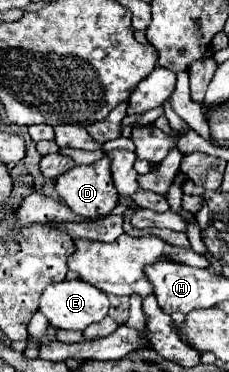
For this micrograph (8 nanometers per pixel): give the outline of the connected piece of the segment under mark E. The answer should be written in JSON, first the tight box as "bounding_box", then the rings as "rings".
{"bounding_box":[39,279,109,331],"rings":[[[73,279],[73,281],[61,281],[61,283],[53,283],[49,285],[43,295],[41,295],[41,307],[39,311],[49,319],[49,323],[55,327],[55,329],[71,329],[71,331],[83,331],[85,327],[89,327],[91,323],[99,323],[107,311],[109,311],[109,299],[107,295],[81,281],[81,279]]]}

